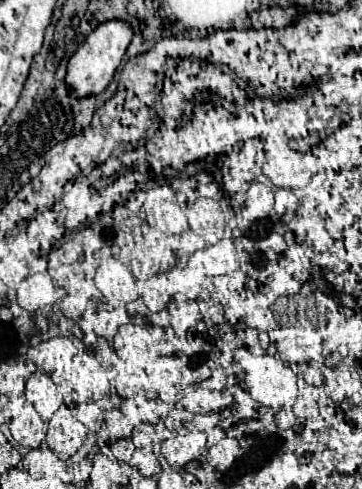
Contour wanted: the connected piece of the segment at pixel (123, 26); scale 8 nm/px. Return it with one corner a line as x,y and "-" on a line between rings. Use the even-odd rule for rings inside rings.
109,20
99,24
87,38
85,42
77,48
77,52
71,56
69,66
67,66
67,76
65,82
73,90
77,98
99,94
107,88
107,84
113,80
113,74
117,66
121,64
129,42
133,40
133,28
127,20

